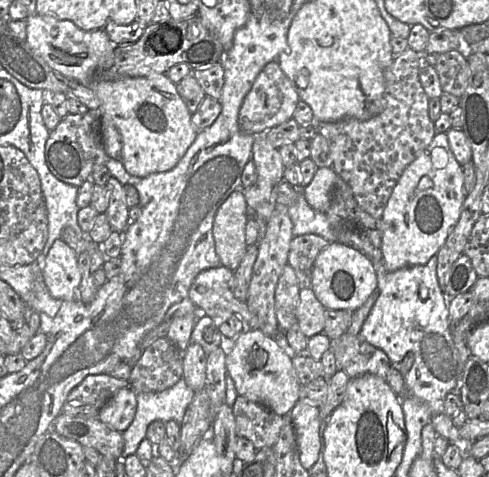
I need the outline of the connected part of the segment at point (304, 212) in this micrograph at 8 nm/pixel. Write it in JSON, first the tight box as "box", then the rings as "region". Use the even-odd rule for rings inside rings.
{"box":[288,186,338,242],"region":[[[294,186],[298,192],[296,203],[288,207],[288,213],[293,223],[293,236],[316,234],[329,242],[338,242],[326,213],[313,209],[305,199],[302,186]]]}

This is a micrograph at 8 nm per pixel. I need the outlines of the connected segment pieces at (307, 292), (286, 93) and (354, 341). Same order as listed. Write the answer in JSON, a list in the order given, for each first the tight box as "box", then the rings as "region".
[{"box":[296,288,326,338],"region":[[[311,288],[301,289],[296,309],[296,323],[308,338],[322,333],[325,326],[326,308]]]},{"box":[239,62,299,134],"region":[[[269,62],[260,71],[241,104],[239,128],[245,134],[265,134],[268,129],[292,119],[299,101],[297,91],[278,62]]]},{"box":[330,332,392,380],"region":[[[345,332],[332,340],[330,349],[336,358],[338,370],[345,371],[350,378],[374,374],[386,380],[392,366],[392,362],[383,350],[358,335],[347,335]]]}]

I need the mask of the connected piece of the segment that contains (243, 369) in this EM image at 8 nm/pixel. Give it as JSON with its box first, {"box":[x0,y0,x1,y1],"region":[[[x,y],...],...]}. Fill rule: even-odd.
{"box":[225,328,301,416],"region":[[[247,328],[227,345],[225,354],[227,372],[239,396],[257,402],[280,416],[289,414],[299,400],[301,385],[296,378],[292,359],[276,338],[260,329]]]}

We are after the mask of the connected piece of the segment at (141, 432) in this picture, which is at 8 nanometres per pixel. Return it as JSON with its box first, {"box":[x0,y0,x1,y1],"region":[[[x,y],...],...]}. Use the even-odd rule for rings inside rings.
{"box":[122,378,194,456],"region":[[[184,378],[171,388],[161,392],[137,393],[137,410],[134,420],[122,433],[123,456],[136,454],[140,442],[147,437],[148,426],[153,421],[174,420],[181,424],[193,396],[194,391]]]}

